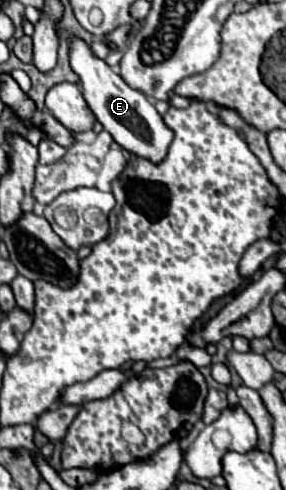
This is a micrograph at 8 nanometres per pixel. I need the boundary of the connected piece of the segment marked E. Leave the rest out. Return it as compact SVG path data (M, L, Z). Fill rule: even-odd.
M73 36L69 42L69 66L79 76L81 92L97 116L97 120L103 124L103 128L113 136L113 140L129 150L131 154L137 154L141 158L147 158L151 162L161 162L165 158L165 152L173 140L173 132L165 126L161 114L155 110L151 100L143 96L143 92L131 88L115 68L111 68L105 60L97 58L91 50L91 46L83 40Z

